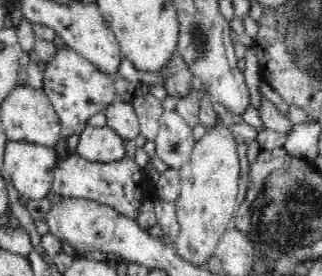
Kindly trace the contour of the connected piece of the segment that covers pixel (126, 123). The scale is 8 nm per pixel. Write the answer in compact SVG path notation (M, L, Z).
M116 100L105 109L107 125L124 140L134 140L140 132L140 123L132 103Z

